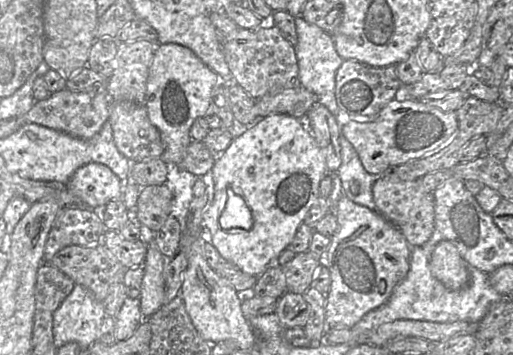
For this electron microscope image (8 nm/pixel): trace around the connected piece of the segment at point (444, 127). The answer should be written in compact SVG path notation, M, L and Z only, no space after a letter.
M393 99L369 121L350 119L340 133L356 150L363 167L372 175L382 176L392 168L445 147L458 128L456 113L443 112L419 100Z

